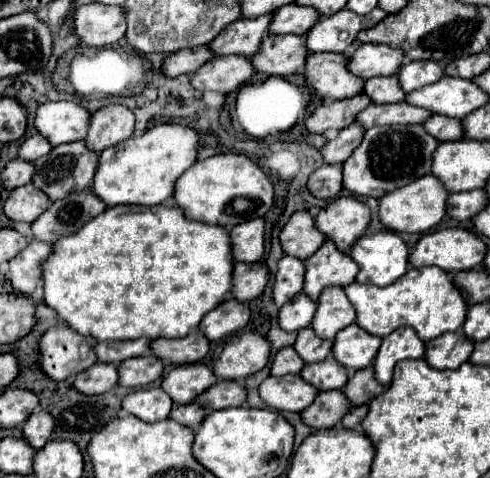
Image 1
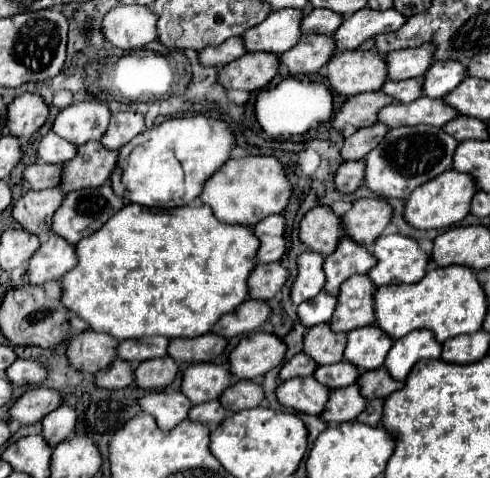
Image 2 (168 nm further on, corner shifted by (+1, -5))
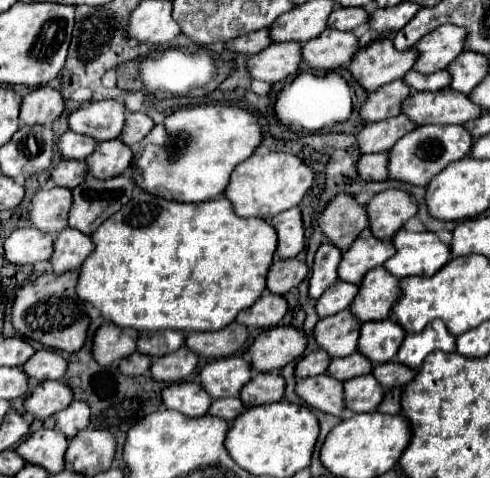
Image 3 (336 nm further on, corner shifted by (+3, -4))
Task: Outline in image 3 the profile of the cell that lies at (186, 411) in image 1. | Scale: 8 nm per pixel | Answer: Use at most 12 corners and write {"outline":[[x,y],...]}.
{"outline":[[218,398],[208,414],[234,422],[244,412],[240,398]]}

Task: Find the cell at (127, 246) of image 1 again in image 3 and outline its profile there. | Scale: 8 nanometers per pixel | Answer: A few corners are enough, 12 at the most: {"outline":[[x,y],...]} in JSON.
{"outline":[[138,190],[76,294],[138,332],[226,328],[278,246],[226,196]]}

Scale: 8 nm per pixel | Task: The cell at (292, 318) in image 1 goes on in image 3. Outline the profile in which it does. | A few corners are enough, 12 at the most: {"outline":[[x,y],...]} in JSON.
{"outline":[[338,280],[320,296],[320,316],[348,308],[358,284]]}

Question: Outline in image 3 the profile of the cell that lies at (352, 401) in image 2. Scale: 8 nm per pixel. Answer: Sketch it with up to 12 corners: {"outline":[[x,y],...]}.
{"outline":[[374,374],[344,382],[352,412],[374,412],[384,388]]}

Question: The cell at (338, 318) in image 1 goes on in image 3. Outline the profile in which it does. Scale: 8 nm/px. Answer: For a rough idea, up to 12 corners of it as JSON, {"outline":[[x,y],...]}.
{"outline":[[384,266],[360,282],[350,310],[362,322],[384,320],[400,300]]}

